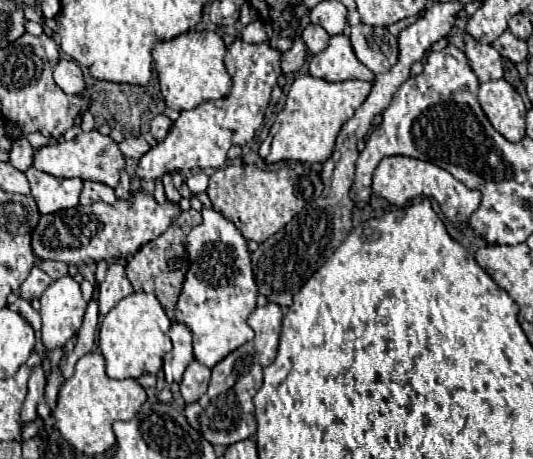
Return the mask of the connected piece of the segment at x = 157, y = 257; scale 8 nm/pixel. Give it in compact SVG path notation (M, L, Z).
M196 209L180 211L178 217L174 217L174 225L170 225L170 229L166 229L166 233L162 233L162 237L158 237L158 241L150 241L150 245L142 245L142 249L138 249L138 253L126 265L126 275L128 275L134 291L136 293L144 291L144 293L156 295L156 299L160 301L160 305L164 307L164 311L170 319L174 317L174 307L176 307L176 301L182 291L186 269L190 269L190 257L186 257L186 235L198 223L202 223L200 211L196 211Z

